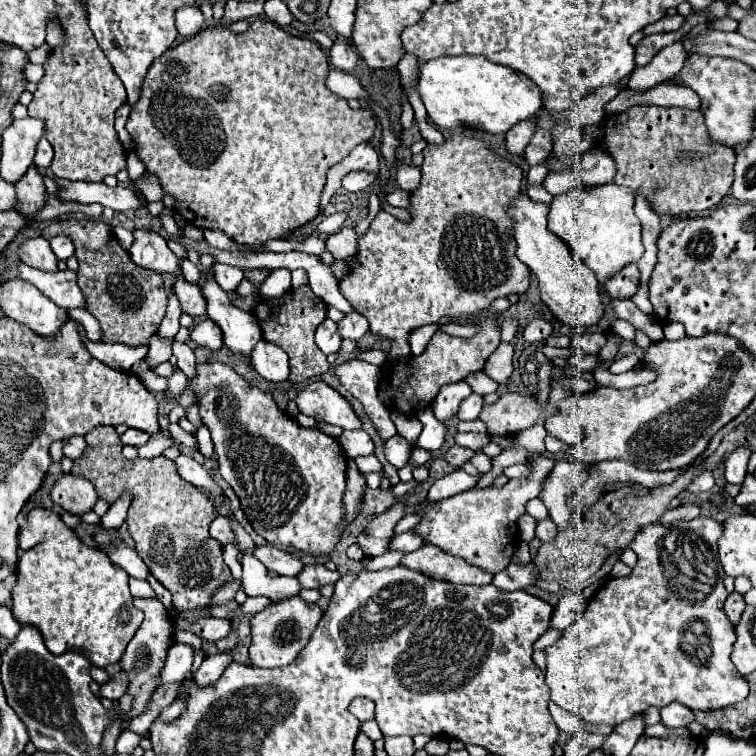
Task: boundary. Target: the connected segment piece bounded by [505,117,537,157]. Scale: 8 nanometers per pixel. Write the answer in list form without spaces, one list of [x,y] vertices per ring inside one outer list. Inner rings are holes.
[[[529,117],[529,121],[523,121],[523,123],[519,121],[519,123],[505,135],[505,137],[507,137],[507,151],[509,151],[511,155],[517,155],[517,157],[523,155],[529,139],[531,139],[533,133],[535,133],[535,119],[537,119],[537,117]]]

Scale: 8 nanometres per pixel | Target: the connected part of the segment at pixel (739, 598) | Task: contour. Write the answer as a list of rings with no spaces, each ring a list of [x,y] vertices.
[[[731,593],[731,595],[727,597],[727,601],[725,601],[725,615],[729,617],[729,621],[731,621],[733,627],[737,625],[737,621],[741,621],[741,613],[743,613],[743,609],[745,609],[743,595],[739,595],[739,593]]]

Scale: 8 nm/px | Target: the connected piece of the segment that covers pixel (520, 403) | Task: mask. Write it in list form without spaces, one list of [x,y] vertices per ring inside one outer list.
[[[507,393],[497,403],[485,405],[479,419],[489,425],[491,435],[515,435],[539,421],[543,405],[535,395]]]

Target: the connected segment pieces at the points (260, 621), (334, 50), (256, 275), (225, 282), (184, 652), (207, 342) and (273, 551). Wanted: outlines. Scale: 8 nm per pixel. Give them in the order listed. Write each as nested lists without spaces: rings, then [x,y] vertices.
[[[299,595],[287,597],[283,601],[271,601],[267,609],[259,611],[251,617],[251,645],[249,645],[249,659],[255,667],[283,667],[295,661],[299,651],[307,645],[309,637],[313,635],[323,611],[315,603],[303,601]]]
[[[333,43],[333,47],[329,49],[329,63],[339,69],[339,71],[347,71],[351,73],[357,65],[357,53],[353,47],[349,47],[347,43]]]
[[[253,269],[253,271],[245,271],[245,279],[247,281],[251,281],[255,287],[259,287],[267,277],[269,277],[269,273],[271,273],[271,269]]]
[[[213,263],[213,269],[215,269],[215,277],[217,277],[217,283],[221,285],[223,291],[231,293],[237,289],[237,285],[241,283],[243,279],[243,271],[237,269],[237,267],[231,267],[231,265],[223,265],[223,263]]]
[[[175,643],[169,649],[165,667],[161,671],[161,677],[159,677],[161,685],[165,685],[165,683],[177,683],[177,681],[183,681],[185,677],[189,677],[193,655],[195,655],[195,649],[191,645],[187,645],[187,643]]]
[[[205,319],[193,327],[191,341],[195,341],[201,347],[207,347],[211,351],[217,351],[223,345],[223,335],[221,335],[221,329],[211,319]]]
[[[265,545],[265,547],[255,547],[253,549],[253,555],[269,569],[269,571],[275,571],[277,575],[299,575],[301,569],[305,567],[303,559],[293,555],[293,553],[287,553],[283,549],[277,549],[277,547],[271,547],[271,545]]]

